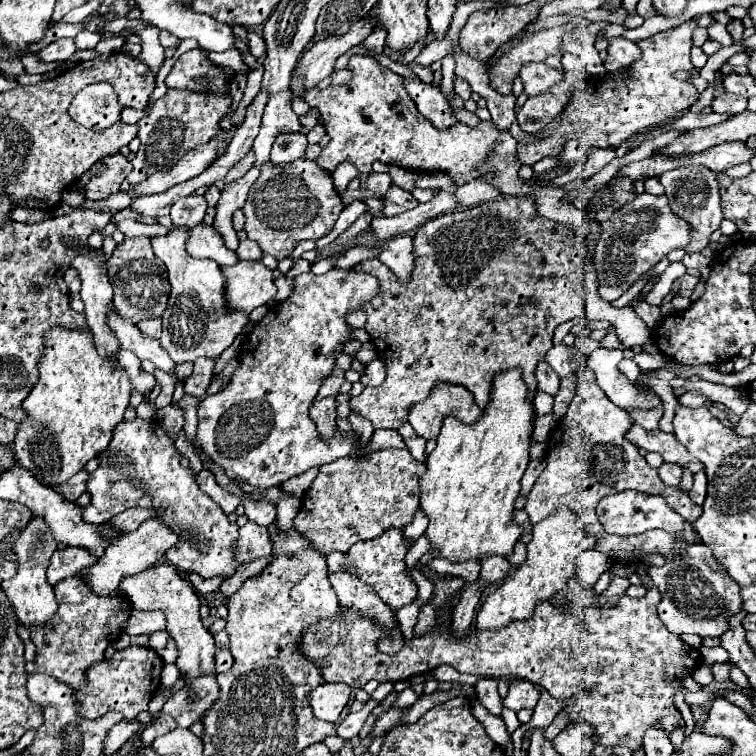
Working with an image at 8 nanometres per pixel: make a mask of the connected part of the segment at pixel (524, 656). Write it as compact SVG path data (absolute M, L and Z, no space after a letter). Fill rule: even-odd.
M638 569L648 589L642 599L622 595L612 607L586 607L580 609L580 615L564 615L544 601L536 605L528 621L512 621L500 631L474 629L466 639L454 637L450 625L442 627L436 621L430 633L414 635L396 655L378 651L376 643L384 635L400 631L400 625L388 629L358 611L342 607L340 617L320 619L320 623L304 629L300 653L320 667L324 681L340 681L352 689L362 689L370 679L380 683L410 679L438 665L450 665L460 673L484 677L524 677L546 687L552 697L568 699L564 711L570 713L570 723L584 719L594 725L600 745L626 745L634 751L642 747L642 737L650 725L672 733L676 723L682 721L680 711L674 707L674 693L686 693L680 679L692 675L702 661L698 649L688 647L660 623L656 613L660 593L656 593L644 569ZM666 675L674 681L664 681Z

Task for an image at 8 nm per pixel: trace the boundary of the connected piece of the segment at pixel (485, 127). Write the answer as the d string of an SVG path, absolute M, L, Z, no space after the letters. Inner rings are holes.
M350 55L348 69L352 71L352 79L346 85L330 85L324 91L318 87L306 89L302 77L292 77L290 89L300 93L310 107L320 111L322 125L330 137L330 143L322 147L322 153L316 159L316 165L324 173L334 173L334 169L344 161L354 163L360 175L372 173L372 163L382 161L418 173L446 173L460 185L470 183L470 177L480 179L486 173L492 173L490 185L494 185L502 195L532 195L540 217L580 229L580 209L576 209L574 203L564 203L562 189L528 187L518 179L520 163L514 161L516 141L508 131L500 131L492 121L482 121L476 127L456 123L449 129L436 129L416 111L404 89L402 77L382 67L374 57Z

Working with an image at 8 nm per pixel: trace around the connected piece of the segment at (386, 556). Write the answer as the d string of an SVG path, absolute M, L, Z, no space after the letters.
M390 529L384 531L384 535L372 539L372 541L360 541L354 543L346 553L330 553L326 555L328 561L328 571L348 571L352 575L356 575L358 579L370 583L374 587L374 591L378 593L378 597L392 609L400 609L404 605L410 605L416 599L416 583L408 577L406 571L406 563L404 557L410 549L410 541L404 537L402 529Z

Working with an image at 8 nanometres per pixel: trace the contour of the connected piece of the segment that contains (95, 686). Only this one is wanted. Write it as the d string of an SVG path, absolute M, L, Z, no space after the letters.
M130 645L124 651L116 651L112 659L94 663L86 671L86 687L74 689L78 703L78 715L84 719L96 719L106 711L120 711L126 721L134 721L140 711L148 711L148 703L160 687L162 659L154 649Z

